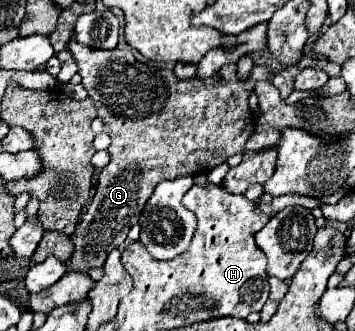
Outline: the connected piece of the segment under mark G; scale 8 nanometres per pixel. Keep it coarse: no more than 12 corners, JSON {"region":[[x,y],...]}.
{"region":[[131,49],[73,53],[111,161],[69,271],[125,243],[159,181],[245,151],[247,99],[227,63],[177,79]]}

